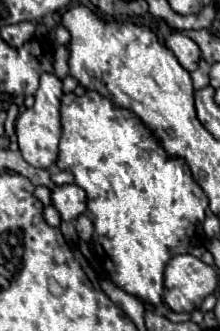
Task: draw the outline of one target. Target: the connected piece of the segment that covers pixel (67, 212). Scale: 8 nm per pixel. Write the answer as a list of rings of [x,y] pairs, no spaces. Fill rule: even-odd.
[[[62,185],[52,191],[52,203],[64,221],[74,221],[86,211],[86,193],[78,185]]]

